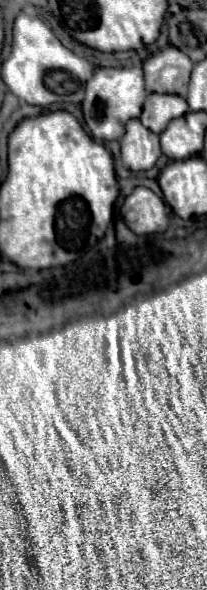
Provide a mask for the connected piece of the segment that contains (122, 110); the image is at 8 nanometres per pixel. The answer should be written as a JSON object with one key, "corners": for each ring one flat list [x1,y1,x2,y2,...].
{"corners":[[97,68,83,100,83,116,89,132,101,140,121,140,125,124,141,114,145,96,141,68]]}

